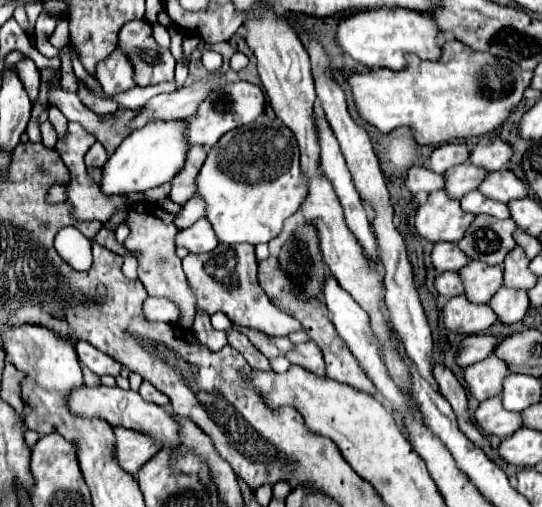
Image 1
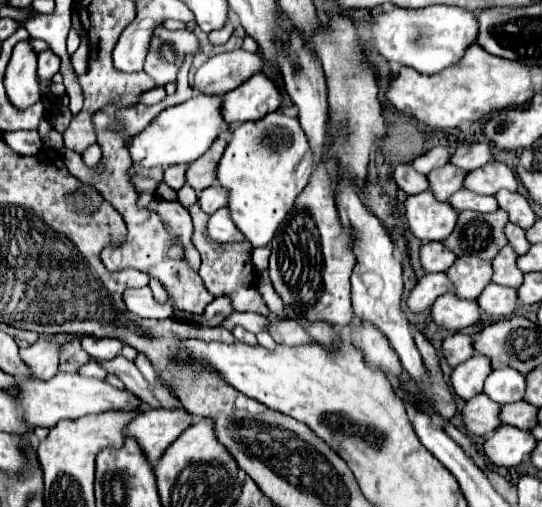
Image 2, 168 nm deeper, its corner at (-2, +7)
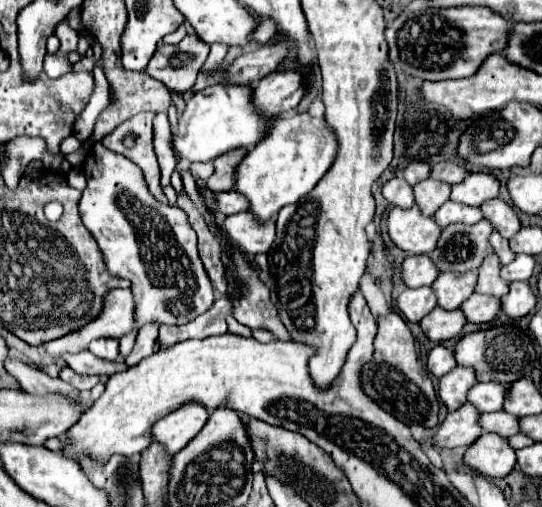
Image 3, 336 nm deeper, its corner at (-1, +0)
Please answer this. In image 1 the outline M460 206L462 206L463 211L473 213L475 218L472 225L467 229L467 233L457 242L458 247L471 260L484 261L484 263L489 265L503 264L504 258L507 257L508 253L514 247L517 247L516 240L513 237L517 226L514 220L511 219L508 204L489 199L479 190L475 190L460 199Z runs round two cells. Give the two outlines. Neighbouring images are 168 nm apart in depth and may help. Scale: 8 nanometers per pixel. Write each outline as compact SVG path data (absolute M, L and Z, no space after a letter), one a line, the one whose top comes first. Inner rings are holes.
M479 190L464 195L460 199L460 206L462 206L463 211L473 213L474 216L486 214L501 220L511 218L508 204L489 199L489 197L479 192Z
M480 214L475 216L457 245L471 260L484 261L489 265L503 264L508 253L517 247L513 237L516 229L516 223L511 218L501 220Z

